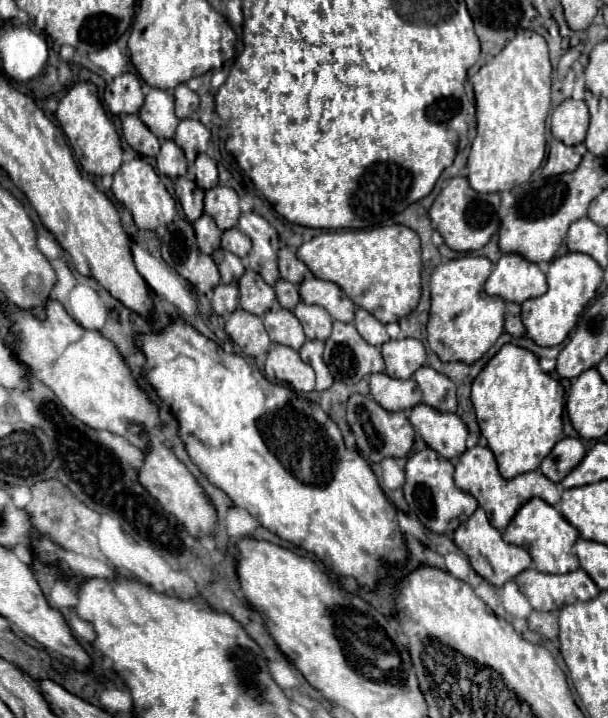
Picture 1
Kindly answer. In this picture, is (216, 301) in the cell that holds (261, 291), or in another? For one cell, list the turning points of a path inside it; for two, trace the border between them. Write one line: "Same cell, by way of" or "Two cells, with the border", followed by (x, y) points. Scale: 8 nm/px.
Two cells, with the border (237, 283), (240, 294), (239, 308)

